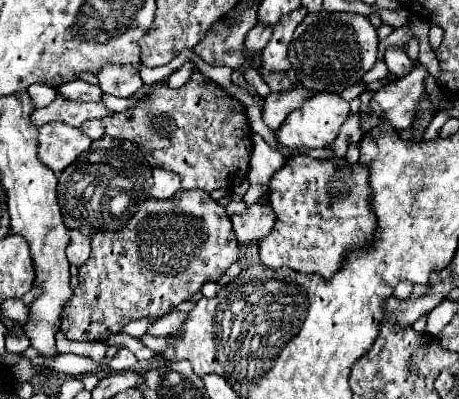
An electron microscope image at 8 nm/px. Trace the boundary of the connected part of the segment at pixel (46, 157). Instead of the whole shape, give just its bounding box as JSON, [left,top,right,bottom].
[38,123,92,173]

